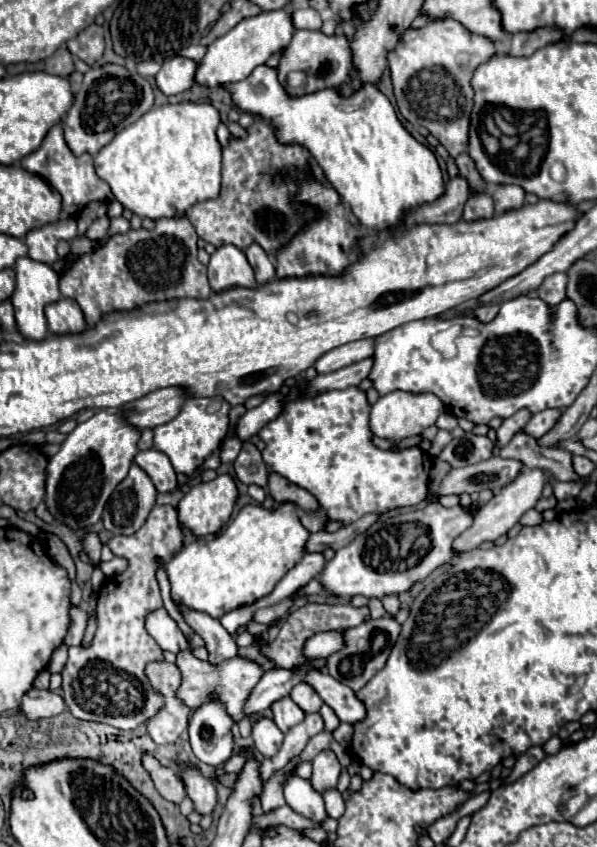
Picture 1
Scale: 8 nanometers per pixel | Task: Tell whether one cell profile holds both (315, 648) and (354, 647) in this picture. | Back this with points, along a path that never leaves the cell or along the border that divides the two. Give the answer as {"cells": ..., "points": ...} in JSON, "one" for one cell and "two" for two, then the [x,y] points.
{"cells":"two","points":[[326,659],[331,654],[334,654],[335,652],[338,652],[340,649],[344,648],[342,631]]}

